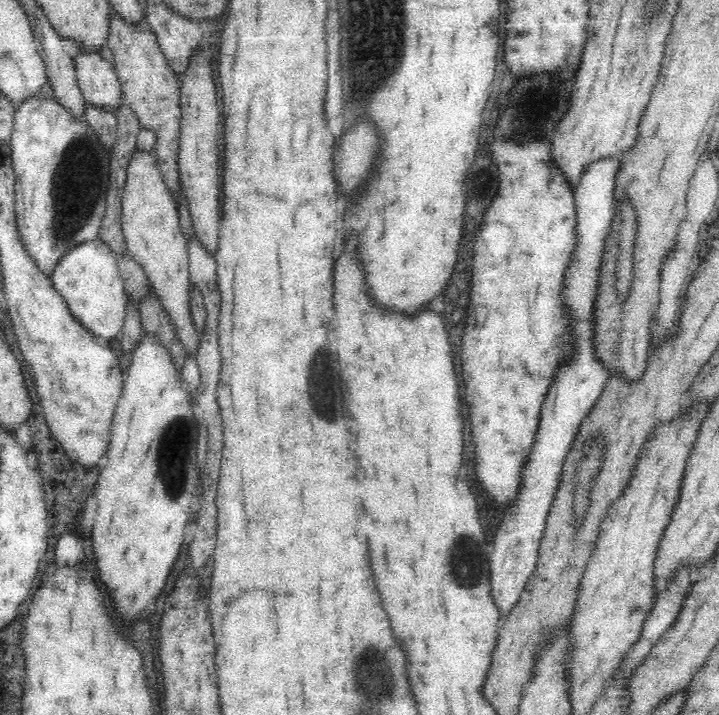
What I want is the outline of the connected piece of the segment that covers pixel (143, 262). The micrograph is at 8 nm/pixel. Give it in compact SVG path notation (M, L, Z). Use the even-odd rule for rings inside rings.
M134 149L126 169L126 183L122 194L122 227L128 255L144 269L150 288L156 293L157 300L161 301L164 311L168 311L172 327L176 327L176 339L180 339L186 353L195 356L201 335L196 334L191 319L187 239L182 233L176 201L161 176L156 155Z

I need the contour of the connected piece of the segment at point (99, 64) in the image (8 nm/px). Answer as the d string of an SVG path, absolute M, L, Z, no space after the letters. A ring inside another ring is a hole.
M78 51L73 67L85 102L115 113L124 99L114 65L98 51Z

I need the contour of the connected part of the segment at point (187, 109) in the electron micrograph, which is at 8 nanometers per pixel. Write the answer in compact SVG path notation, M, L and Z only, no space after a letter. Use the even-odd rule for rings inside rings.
M204 45L199 46L199 51L191 56L187 70L183 72L180 85L180 136L177 162L180 172L181 184L189 202L192 227L196 239L206 251L215 256L219 239L222 209L220 210L220 186L218 185L218 160L220 160L220 106L218 106L218 92L214 80L212 58Z

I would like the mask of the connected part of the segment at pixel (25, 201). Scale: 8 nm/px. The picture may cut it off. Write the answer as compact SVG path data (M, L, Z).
M32 95L23 100L15 110L11 134L11 157L16 174L16 224L17 232L24 239L28 255L36 260L36 267L50 275L52 269L63 259L66 251L77 244L98 237L102 218L106 212L109 173L111 166L110 151L104 151L96 139L96 131L88 127L85 117L72 115L55 95Z

